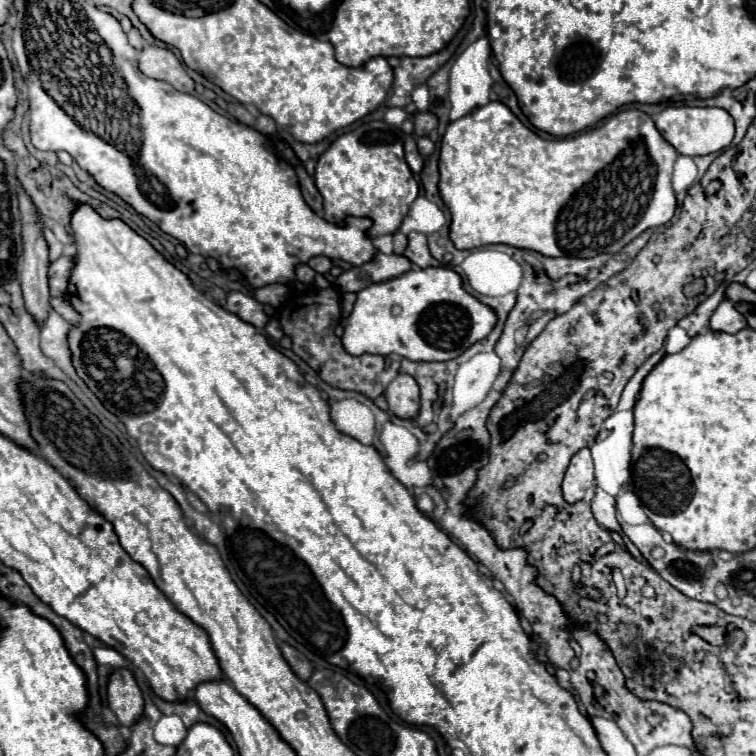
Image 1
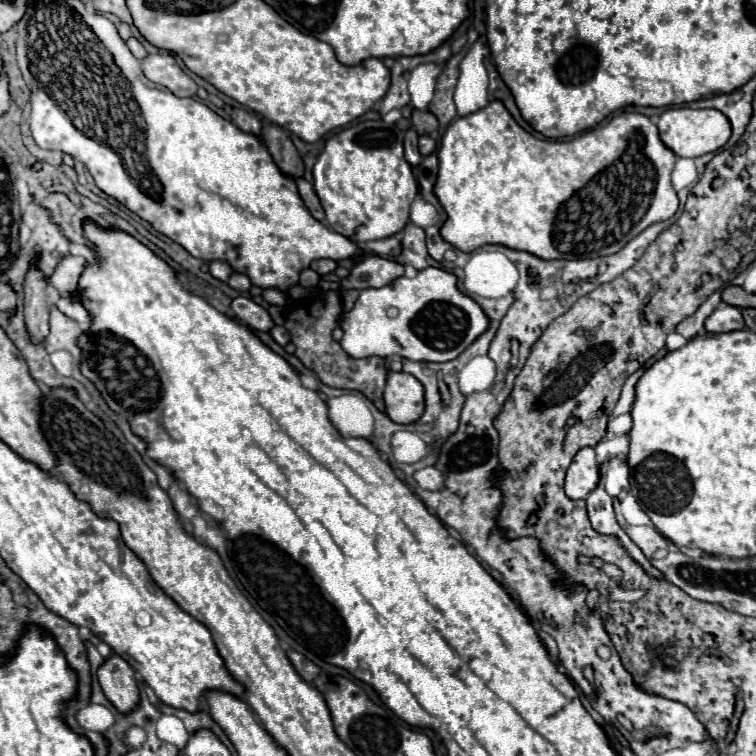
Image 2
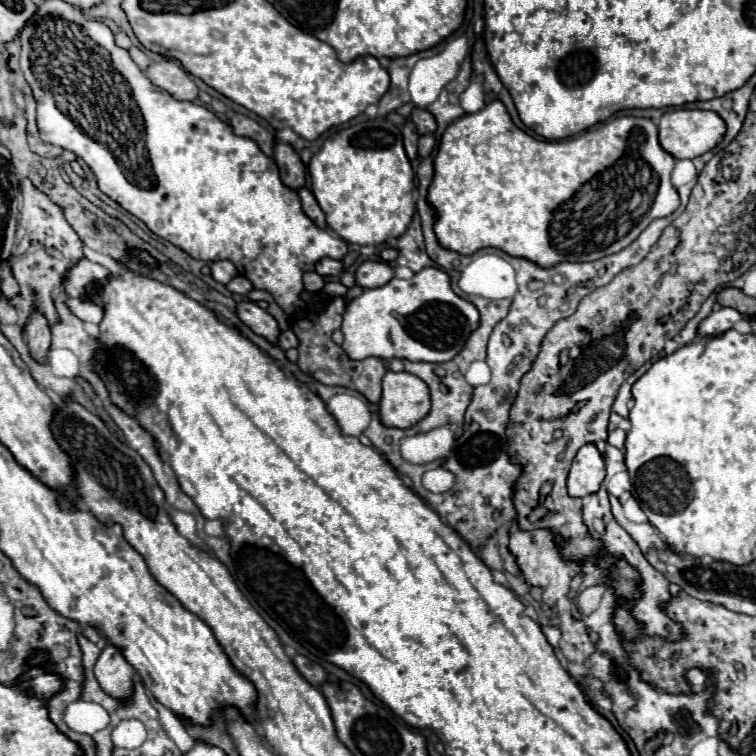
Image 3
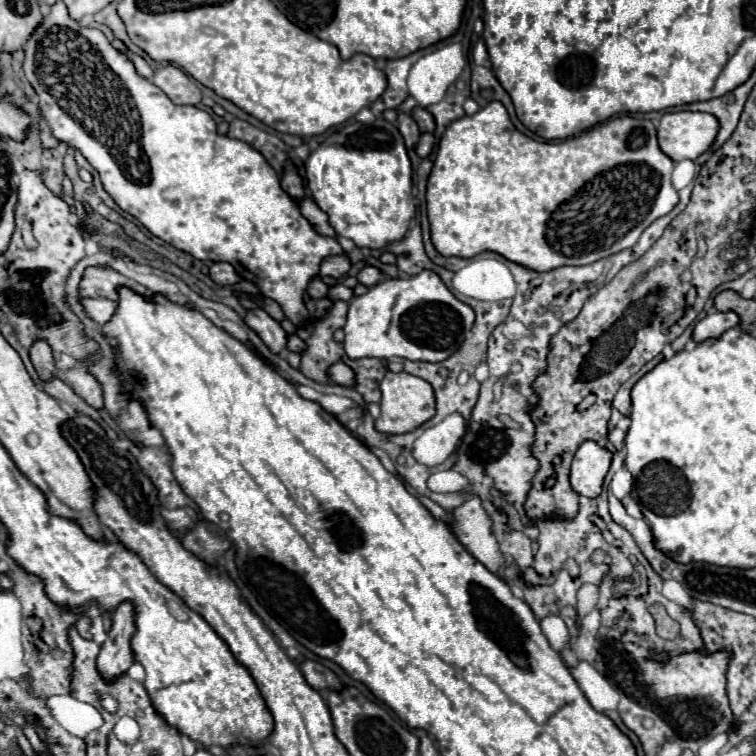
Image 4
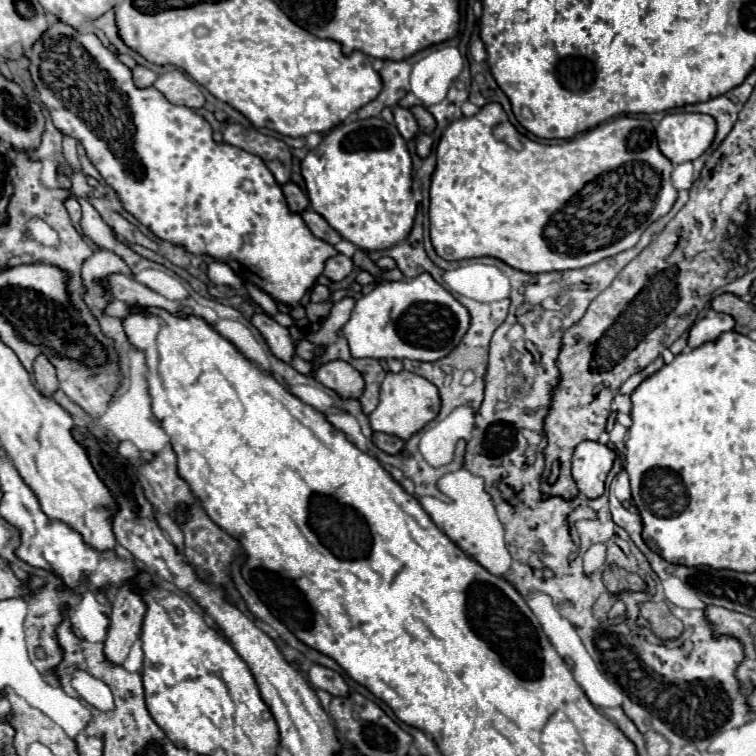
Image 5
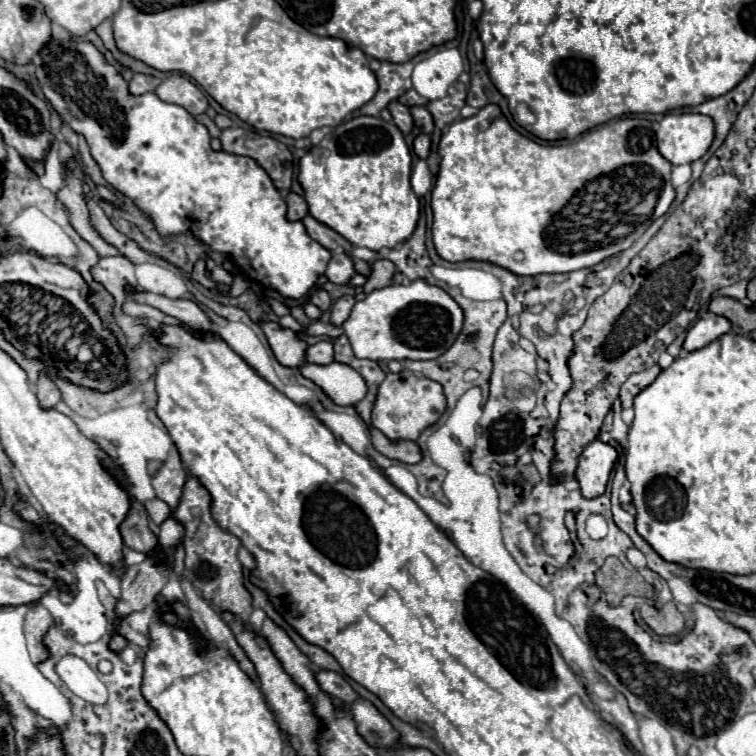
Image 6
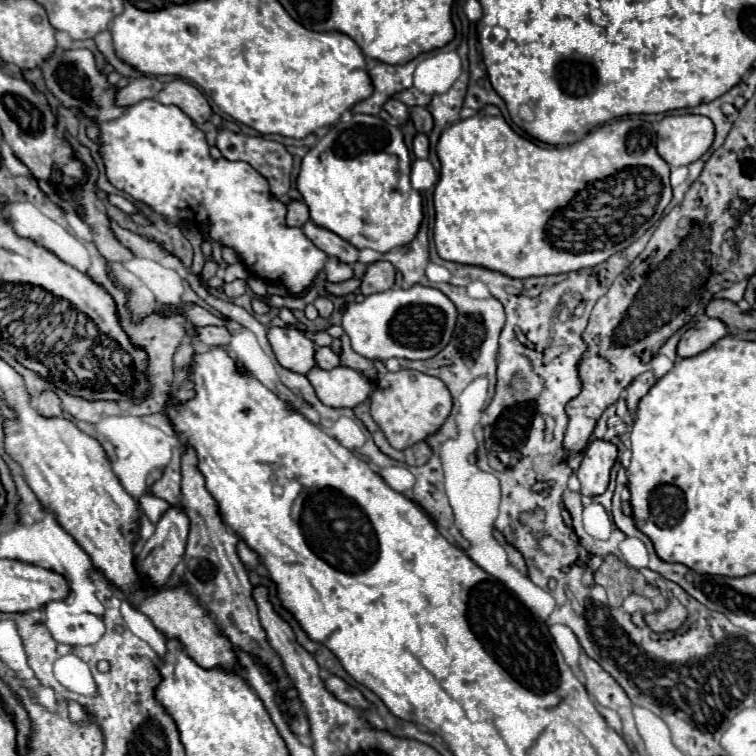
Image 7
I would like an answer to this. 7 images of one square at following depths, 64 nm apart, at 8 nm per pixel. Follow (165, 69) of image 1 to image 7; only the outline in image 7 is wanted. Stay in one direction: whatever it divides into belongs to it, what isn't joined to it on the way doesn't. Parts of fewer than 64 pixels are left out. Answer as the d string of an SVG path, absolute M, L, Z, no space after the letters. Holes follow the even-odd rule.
M176 78L172 82L168 82L156 96L158 102L162 104L174 104L180 110L184 110L196 124L202 124L204 120L210 120L212 108L208 104L208 100L204 98L204 94L192 86L190 82Z

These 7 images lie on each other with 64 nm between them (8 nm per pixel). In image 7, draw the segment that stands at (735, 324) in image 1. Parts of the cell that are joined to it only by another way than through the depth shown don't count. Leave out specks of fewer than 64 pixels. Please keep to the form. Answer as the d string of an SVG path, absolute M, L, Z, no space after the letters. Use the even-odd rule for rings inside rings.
M702 318L696 322L694 328L686 330L678 344L678 356L690 358L704 350L708 350L712 344L716 344L720 338L728 334L728 326L722 320L716 318Z

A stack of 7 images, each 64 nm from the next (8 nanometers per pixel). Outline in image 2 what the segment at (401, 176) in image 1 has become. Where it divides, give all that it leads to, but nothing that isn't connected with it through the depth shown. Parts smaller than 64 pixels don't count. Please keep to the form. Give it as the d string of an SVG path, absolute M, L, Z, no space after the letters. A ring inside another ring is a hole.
M364 120L328 138L314 164L314 188L326 212L326 224L356 242L394 236L406 226L418 182L400 150L404 132L384 120Z

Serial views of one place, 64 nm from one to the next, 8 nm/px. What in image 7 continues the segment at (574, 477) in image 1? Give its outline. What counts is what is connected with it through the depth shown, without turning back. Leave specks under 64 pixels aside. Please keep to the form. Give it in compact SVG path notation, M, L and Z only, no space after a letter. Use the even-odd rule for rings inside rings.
M592 440L584 450L576 476L582 486L582 496L600 496L608 488L610 470L616 462L618 450L606 440Z

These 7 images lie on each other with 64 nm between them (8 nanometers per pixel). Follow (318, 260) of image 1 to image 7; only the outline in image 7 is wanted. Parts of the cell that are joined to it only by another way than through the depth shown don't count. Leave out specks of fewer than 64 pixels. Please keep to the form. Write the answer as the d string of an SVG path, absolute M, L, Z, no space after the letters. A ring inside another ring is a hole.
M328 258L328 264L326 264L324 272L326 272L328 282L344 282L344 280L350 280L354 276L352 266L344 264L344 262L336 260L336 258Z

